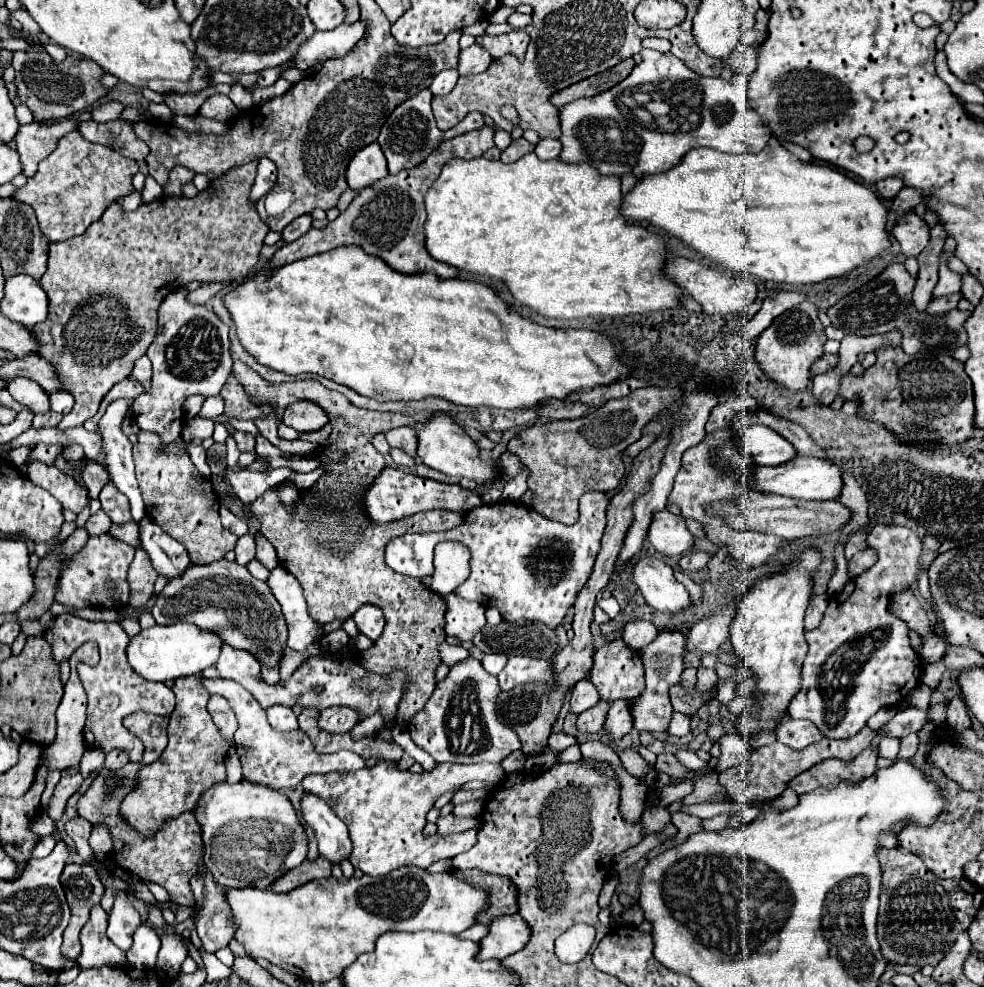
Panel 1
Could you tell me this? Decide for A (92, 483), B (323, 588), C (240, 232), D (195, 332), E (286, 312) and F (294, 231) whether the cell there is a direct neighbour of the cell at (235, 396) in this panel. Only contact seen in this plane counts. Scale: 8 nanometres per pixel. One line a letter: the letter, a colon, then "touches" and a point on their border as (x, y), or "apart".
A: apart
B: touches (247, 394)
C: apart
D: touches (224, 383)
E: apart
F: apart

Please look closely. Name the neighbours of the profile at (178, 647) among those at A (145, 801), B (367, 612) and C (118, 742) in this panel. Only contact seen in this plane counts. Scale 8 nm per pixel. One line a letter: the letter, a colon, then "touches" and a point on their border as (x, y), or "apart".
A: touches (187, 675)
B: apart
C: touches (136, 671)

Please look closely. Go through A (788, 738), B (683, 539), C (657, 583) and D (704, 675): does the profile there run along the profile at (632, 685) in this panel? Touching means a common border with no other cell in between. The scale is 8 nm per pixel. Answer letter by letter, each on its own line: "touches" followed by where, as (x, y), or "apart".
A: apart
B: apart
C: apart
D: apart

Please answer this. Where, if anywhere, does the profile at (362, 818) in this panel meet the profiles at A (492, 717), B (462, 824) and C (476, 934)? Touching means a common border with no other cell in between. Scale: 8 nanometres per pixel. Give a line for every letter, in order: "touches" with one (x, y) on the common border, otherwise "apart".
A: touches (468, 763)
B: touches (456, 832)
C: apart

